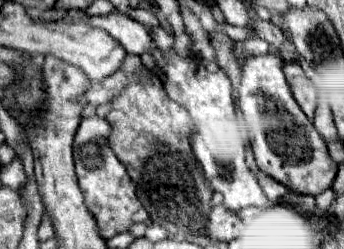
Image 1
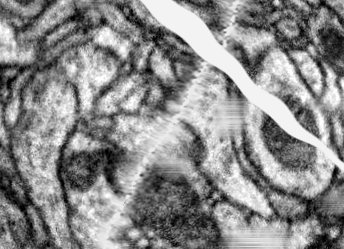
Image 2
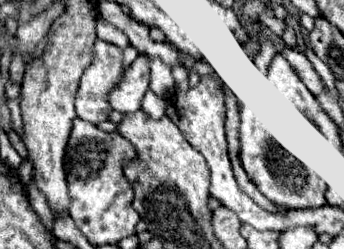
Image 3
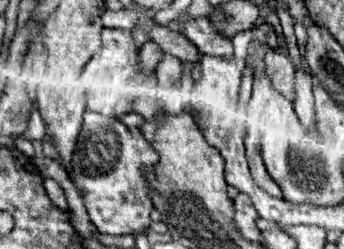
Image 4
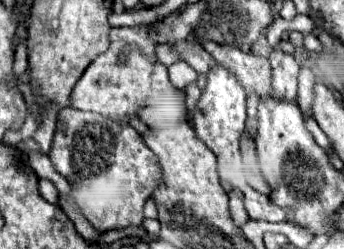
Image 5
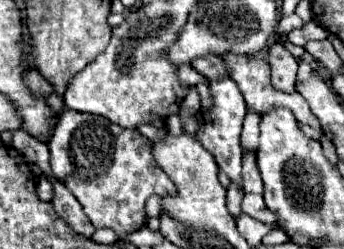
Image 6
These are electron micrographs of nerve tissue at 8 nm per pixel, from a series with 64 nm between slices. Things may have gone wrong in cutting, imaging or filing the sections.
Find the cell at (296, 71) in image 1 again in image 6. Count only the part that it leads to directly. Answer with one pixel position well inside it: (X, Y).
(284, 66)

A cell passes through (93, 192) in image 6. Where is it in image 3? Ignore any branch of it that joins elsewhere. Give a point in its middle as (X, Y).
(101, 202)

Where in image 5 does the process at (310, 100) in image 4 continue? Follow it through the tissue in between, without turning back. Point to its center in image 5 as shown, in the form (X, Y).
(307, 79)

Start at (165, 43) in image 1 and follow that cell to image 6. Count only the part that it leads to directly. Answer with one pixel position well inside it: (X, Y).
(189, 77)

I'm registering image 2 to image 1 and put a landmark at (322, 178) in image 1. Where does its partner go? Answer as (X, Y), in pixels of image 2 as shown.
(321, 176)

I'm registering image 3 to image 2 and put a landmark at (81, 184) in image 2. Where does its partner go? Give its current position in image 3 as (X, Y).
(88, 172)

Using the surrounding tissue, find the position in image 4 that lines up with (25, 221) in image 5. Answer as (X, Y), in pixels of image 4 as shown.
(31, 222)

